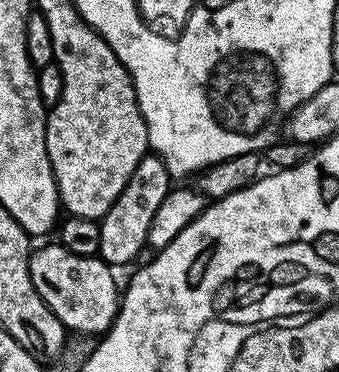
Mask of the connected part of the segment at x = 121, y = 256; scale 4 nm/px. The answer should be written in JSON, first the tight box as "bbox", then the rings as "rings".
{"bbox":[98,154,173,266],"rings":[[[148,154],[133,170],[129,182],[125,182],[125,190],[113,202],[113,206],[99,220],[101,230],[101,250],[98,257],[110,266],[127,264],[142,248],[148,247],[147,235],[149,234],[149,222],[153,222],[153,214],[157,214],[157,206],[165,199],[173,187],[173,177],[165,166],[161,157]]]}

